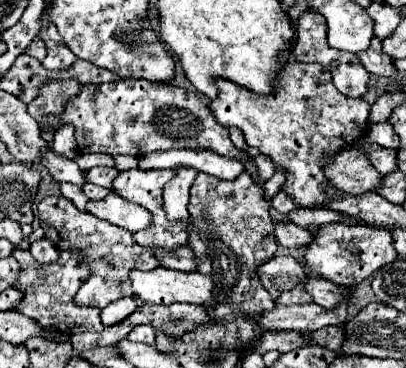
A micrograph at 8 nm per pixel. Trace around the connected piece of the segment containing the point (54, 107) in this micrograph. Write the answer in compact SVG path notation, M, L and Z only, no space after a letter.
M61 80L61 82L47 82L41 92L39 98L35 98L29 106L27 112L41 122L41 118L51 116L51 114L61 114L63 112L63 104L67 100L71 100L73 96L79 94L79 84L75 80Z

